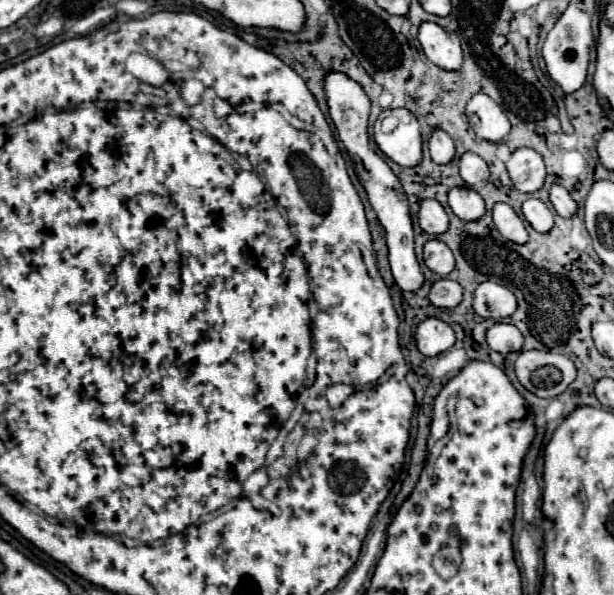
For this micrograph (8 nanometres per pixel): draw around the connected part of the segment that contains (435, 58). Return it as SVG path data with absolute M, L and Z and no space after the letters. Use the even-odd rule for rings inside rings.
M422 23L418 39L422 43L426 57L434 65L446 71L458 71L462 67L462 47L456 35L448 35L436 23Z

